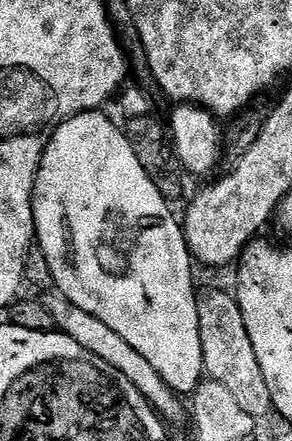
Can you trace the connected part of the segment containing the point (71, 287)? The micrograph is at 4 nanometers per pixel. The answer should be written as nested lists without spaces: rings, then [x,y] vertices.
[[[93,111],[90,113],[79,113],[68,121],[63,121],[56,129],[52,141],[46,147],[44,158],[40,164],[40,170],[36,176],[36,186],[32,192],[32,214],[36,224],[35,244],[40,244],[40,249],[44,252],[44,261],[48,264],[48,269],[52,272],[52,281],[57,285],[59,296],[66,298],[74,307],[82,307],[82,311],[90,311],[94,319],[102,319],[106,327],[110,327],[138,355],[143,355],[150,362],[150,367],[162,375],[164,382],[177,393],[177,395],[191,395],[196,392],[200,382],[205,380],[204,356],[202,355],[202,335],[198,327],[198,288],[192,282],[192,265],[194,258],[188,249],[188,244],[184,238],[183,224],[172,214],[173,206],[154,187],[150,175],[142,171],[142,163],[138,163],[138,155],[134,155],[134,147],[130,147],[128,134],[123,128],[120,129],[104,114],[104,111]]]

